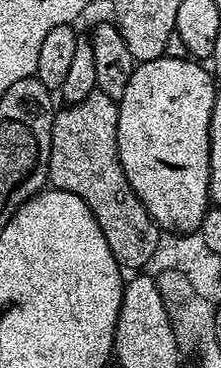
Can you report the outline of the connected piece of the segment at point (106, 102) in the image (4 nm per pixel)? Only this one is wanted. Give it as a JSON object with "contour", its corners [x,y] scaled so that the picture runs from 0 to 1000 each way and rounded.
{"contour":[[[443,245],[403,266],[367,266],[367,277],[271,291],[231,345],[213,484],[226,508],[348,527],[403,560],[543,731],[647,734],[679,720],[692,679],[710,679],[729,622],[566,484],[529,386],[534,340],[534,280]]]}

